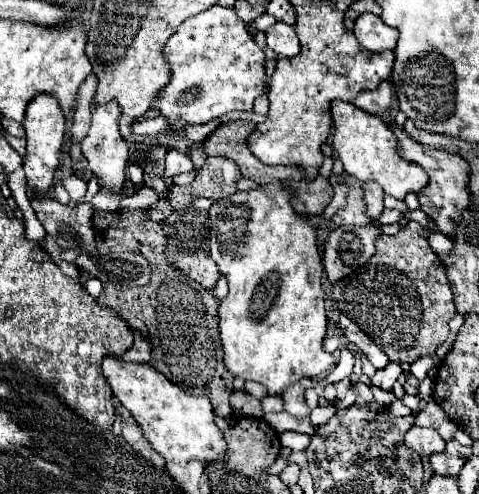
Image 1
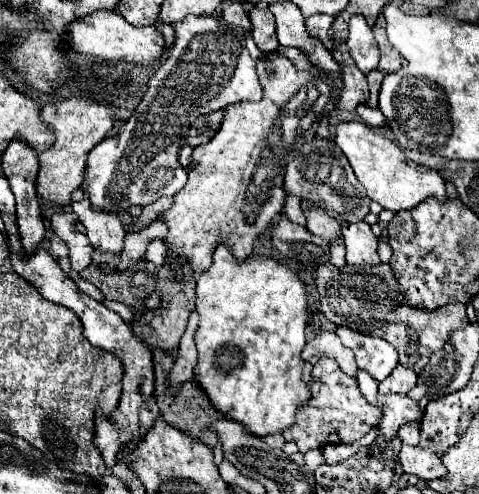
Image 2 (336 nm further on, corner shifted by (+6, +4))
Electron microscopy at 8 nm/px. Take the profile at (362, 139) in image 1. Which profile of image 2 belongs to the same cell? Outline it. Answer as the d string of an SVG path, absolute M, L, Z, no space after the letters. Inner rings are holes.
M341 122L337 126L335 142L343 148L343 154L347 156L357 180L367 190L367 196L373 202L379 202L383 208L391 212L401 212L419 206L427 198L437 198L439 202L447 200L443 178L437 172L421 168L419 164L407 160L403 150L395 142L379 134L375 128L363 122Z

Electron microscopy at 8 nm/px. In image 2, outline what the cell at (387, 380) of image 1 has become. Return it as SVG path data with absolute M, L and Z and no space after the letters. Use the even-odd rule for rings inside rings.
M397 366L389 378L385 378L379 384L381 394L407 394L417 382L417 374L413 370L407 370L403 366Z

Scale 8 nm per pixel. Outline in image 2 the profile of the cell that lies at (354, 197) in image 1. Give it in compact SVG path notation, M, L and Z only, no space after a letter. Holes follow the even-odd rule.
M357 222L357 224L341 224L341 228L343 242L347 248L345 254L347 266L363 266L363 264L377 266L379 264L377 238L373 236L371 226L365 222Z

